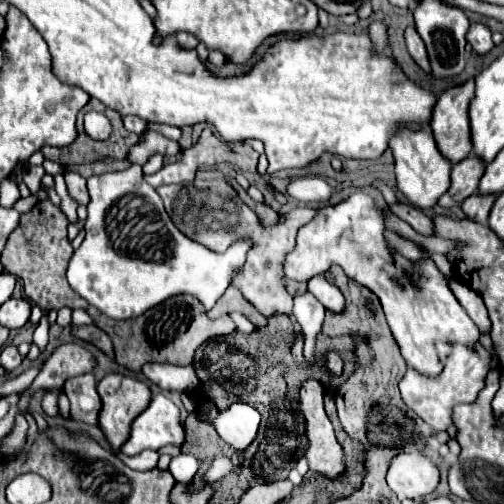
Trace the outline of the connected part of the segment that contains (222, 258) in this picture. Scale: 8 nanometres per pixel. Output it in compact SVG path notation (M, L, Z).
M131 165L119 173L103 173L93 175L87 179L87 187L91 193L91 201L87 205L87 223L85 223L85 241L73 253L67 281L89 305L97 307L101 313L109 315L111 319L131 319L143 315L147 309L159 305L161 301L169 299L169 295L191 293L201 299L205 309L211 309L215 301L225 293L233 275L243 267L247 251L253 247L251 239L237 239L225 253L215 253L205 245L185 237L169 219L163 199L157 191L145 183L141 165Z

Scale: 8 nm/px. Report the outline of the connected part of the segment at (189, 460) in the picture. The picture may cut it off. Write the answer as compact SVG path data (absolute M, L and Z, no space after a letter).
M181 453L179 457L172 458L168 469L173 473L175 481L183 481L183 479L193 479L195 477L195 473L199 469L199 463L193 455Z

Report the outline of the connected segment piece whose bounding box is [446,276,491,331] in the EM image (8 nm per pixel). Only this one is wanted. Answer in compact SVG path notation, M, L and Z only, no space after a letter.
M446 276L449 281L451 281L451 289L453 289L453 293L457 295L457 299L459 299L459 303L465 307L465 311L469 313L469 317L475 321L475 325L481 329L481 331L487 331L487 329L491 329L491 321L489 321L489 315L487 315L487 307L485 307L485 303L481 301L481 297L475 293L475 291L471 291L467 285L463 285L457 277Z

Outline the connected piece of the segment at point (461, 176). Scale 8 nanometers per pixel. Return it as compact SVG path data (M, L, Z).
M469 155L453 165L453 189L449 189L449 193L455 197L455 201L461 203L477 191L483 171L485 163L477 155Z

